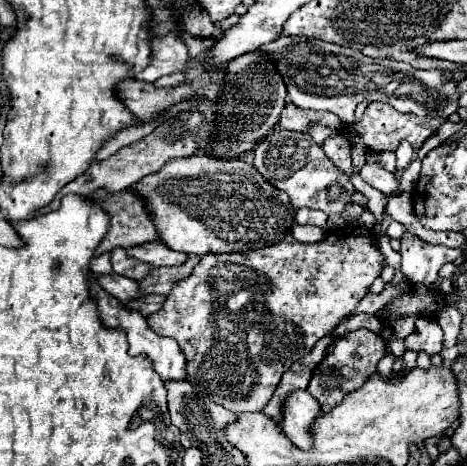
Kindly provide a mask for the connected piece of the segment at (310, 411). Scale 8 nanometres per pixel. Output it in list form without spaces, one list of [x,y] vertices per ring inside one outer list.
[[[307,390],[291,392],[283,404],[281,428],[295,446],[309,450],[311,448],[309,428],[317,416],[321,416],[321,406],[315,398],[311,398]]]

